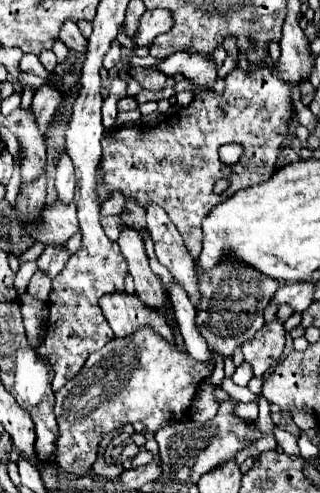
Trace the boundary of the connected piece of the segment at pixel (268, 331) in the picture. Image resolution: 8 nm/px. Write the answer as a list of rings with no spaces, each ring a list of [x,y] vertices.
[[[272,320],[256,332],[252,340],[242,346],[244,360],[254,368],[256,376],[264,376],[278,360],[284,350],[284,322]]]

